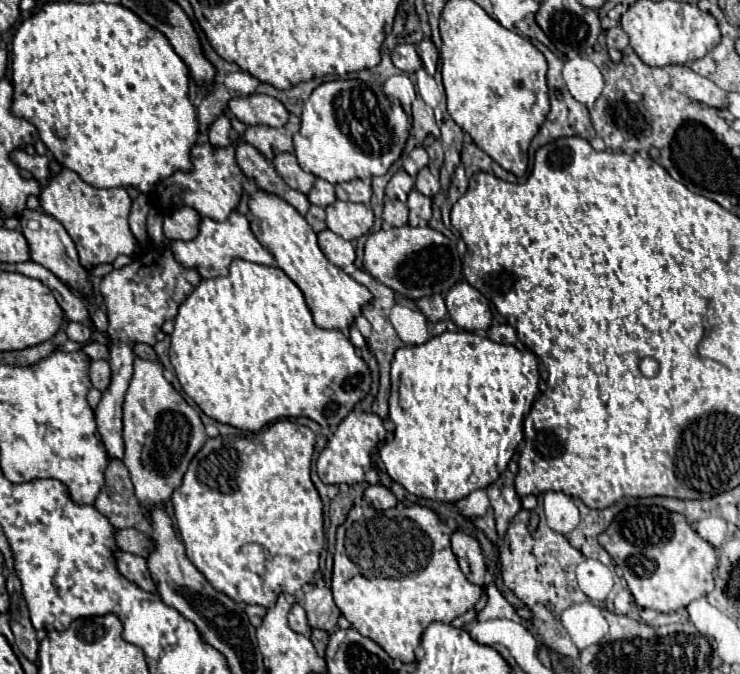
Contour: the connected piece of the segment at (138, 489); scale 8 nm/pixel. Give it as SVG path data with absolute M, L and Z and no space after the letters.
M141 357L135 359L133 376L122 405L123 463L131 473L135 495L143 509L153 509L153 505L167 503L171 499L173 491L183 481L191 459L207 441L197 409L193 409L187 401L183 409L183 401L185 399L163 377L163 365L159 361L147 361Z

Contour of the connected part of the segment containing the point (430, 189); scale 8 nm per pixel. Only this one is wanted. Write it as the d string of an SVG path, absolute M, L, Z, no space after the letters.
M425 167L425 169L421 169L419 175L417 175L415 189L417 189L419 193L423 193L423 195L433 197L433 195L439 191L439 181L437 181L437 179L431 175L431 171Z

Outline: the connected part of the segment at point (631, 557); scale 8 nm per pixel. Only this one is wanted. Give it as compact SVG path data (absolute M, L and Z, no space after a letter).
M631 505L625 507L597 537L599 545L611 555L615 565L623 571L623 579L627 581L627 587L631 595L635 597L637 605L643 609L655 609L661 613L677 611L679 607L687 607L691 601L705 597L713 591L713 571L717 567L717 551L713 545L703 541L693 527L687 523L687 519L681 513L667 511L659 505Z

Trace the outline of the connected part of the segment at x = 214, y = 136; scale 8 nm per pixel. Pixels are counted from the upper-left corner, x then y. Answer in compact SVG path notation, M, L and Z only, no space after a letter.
M221 113L213 121L213 125L209 129L209 143L211 143L211 147L227 147L231 143L231 133L233 133L233 127L231 127L229 115Z

